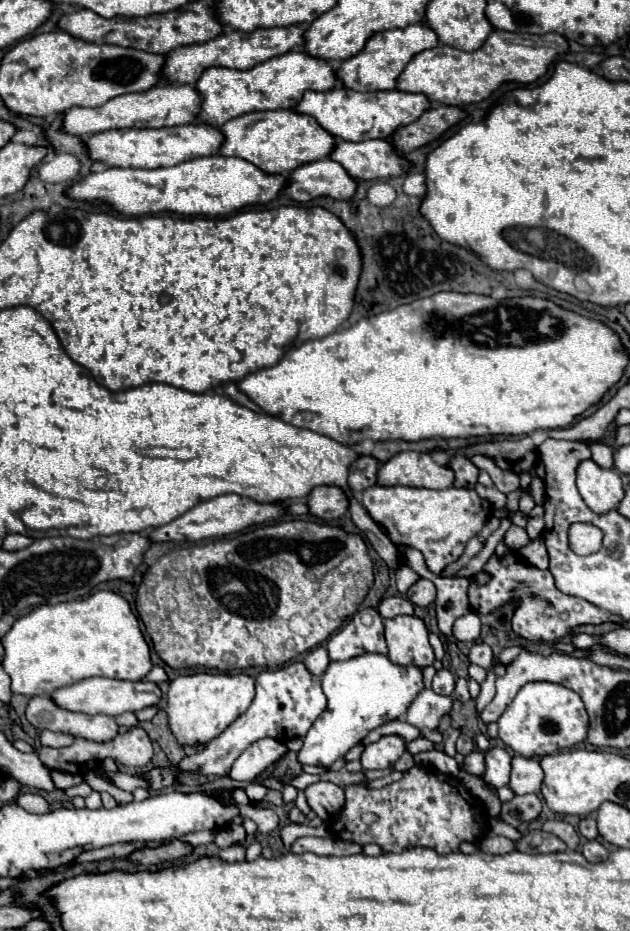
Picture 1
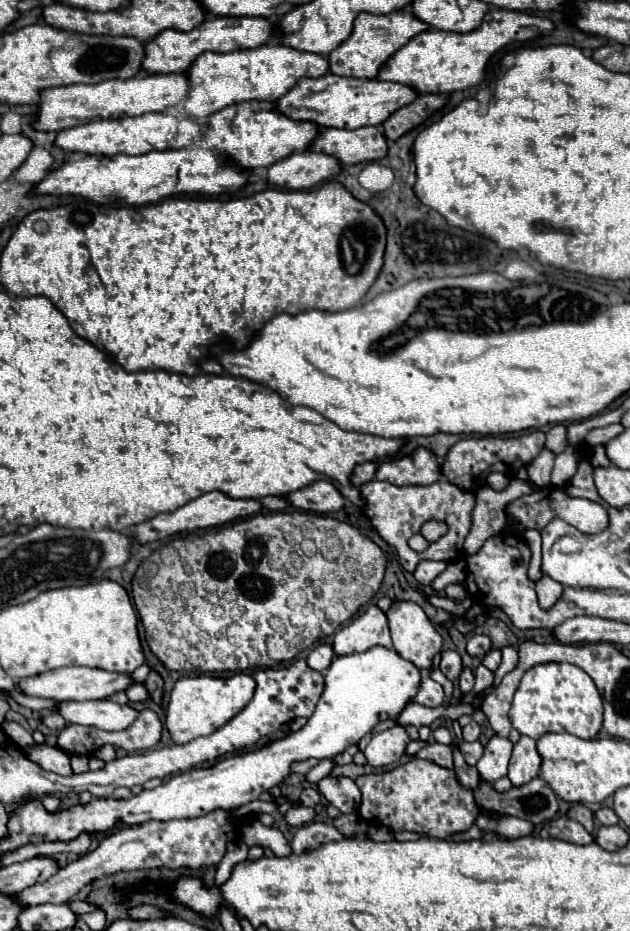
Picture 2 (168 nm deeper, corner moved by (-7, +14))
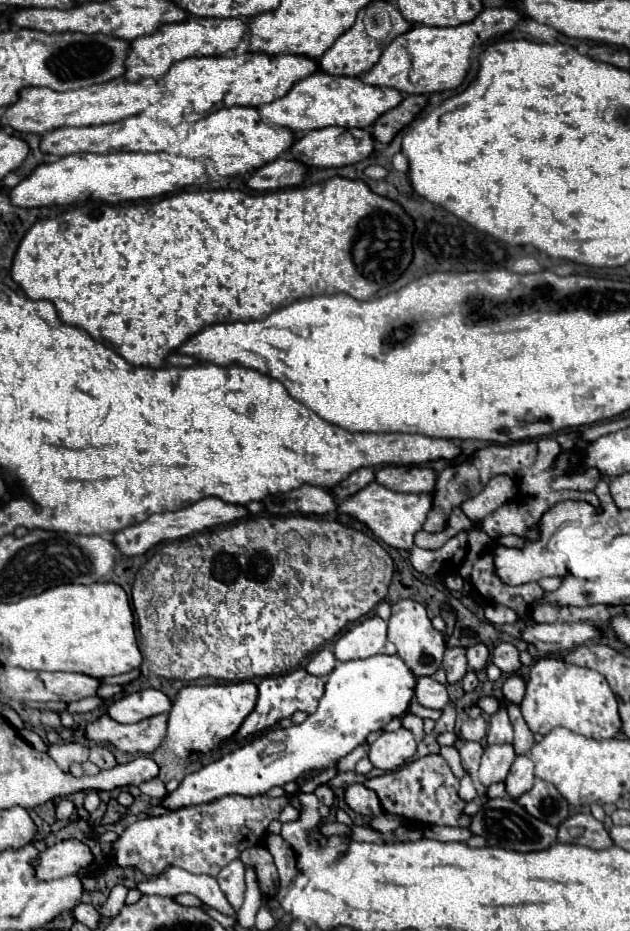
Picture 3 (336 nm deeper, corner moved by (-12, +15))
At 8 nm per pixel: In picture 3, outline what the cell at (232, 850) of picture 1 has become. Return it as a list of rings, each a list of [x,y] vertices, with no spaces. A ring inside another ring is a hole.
[[[240,859],[228,863],[220,873],[218,873],[218,885],[220,889],[224,891],[226,899],[230,901],[230,905],[234,909],[242,907],[242,901],[244,901],[244,891],[246,891],[246,885],[244,885],[244,863]]]

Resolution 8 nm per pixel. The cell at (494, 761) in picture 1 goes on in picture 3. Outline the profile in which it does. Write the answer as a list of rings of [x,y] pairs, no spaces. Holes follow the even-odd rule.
[[[510,743],[488,745],[484,749],[484,755],[482,755],[482,761],[480,761],[480,769],[478,769],[480,783],[488,787],[492,783],[504,781],[514,757],[516,757],[516,753],[514,753],[514,747]]]

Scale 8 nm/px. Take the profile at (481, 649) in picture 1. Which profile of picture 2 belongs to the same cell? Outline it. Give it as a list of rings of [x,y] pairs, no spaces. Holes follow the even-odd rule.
[[[473,636],[467,640],[467,654],[473,658],[483,658],[491,650],[491,640],[487,636]]]

